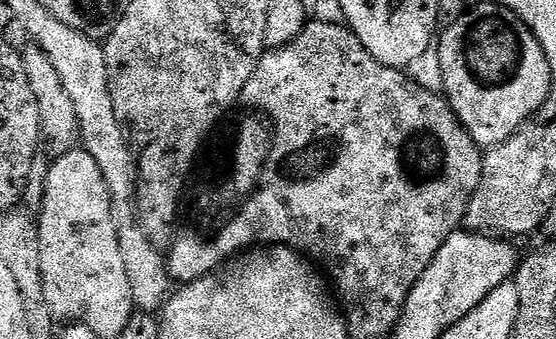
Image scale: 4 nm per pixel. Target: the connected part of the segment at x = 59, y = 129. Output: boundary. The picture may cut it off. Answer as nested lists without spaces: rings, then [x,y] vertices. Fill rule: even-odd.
[[[29,43],[26,49],[20,50],[23,71],[27,75],[29,90],[36,105],[36,123],[40,129],[40,141],[37,144],[37,154],[34,155],[34,163],[31,165],[31,173],[28,192],[33,195],[40,194],[45,187],[47,171],[49,170],[51,159],[65,154],[68,149],[74,148],[75,138],[78,136],[77,116],[78,107],[73,102],[73,95],[63,79],[60,78],[59,71],[56,70],[53,58],[45,54],[36,43]]]

